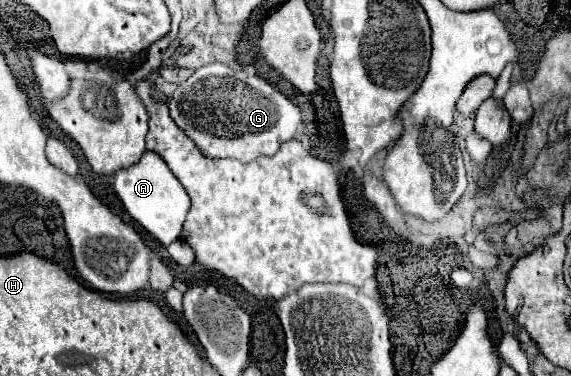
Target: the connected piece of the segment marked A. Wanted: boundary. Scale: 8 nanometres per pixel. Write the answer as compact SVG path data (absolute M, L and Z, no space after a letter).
M146 150L138 164L126 170L120 170L114 180L114 190L122 200L122 204L126 206L128 214L164 246L180 238L188 208L190 208L190 198L184 186L176 180L176 176L170 172L166 162L156 152Z

